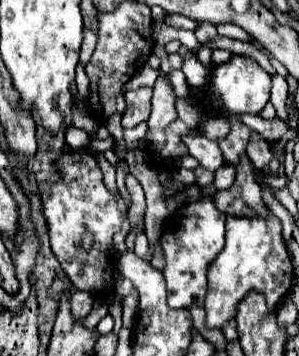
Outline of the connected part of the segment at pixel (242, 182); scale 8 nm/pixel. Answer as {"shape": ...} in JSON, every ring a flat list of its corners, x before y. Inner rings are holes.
{"shape":[[249,157,237,165,237,179,231,189,217,191,211,197,219,211,233,217,267,217,269,207,263,201,261,187,253,177,253,165]]}

